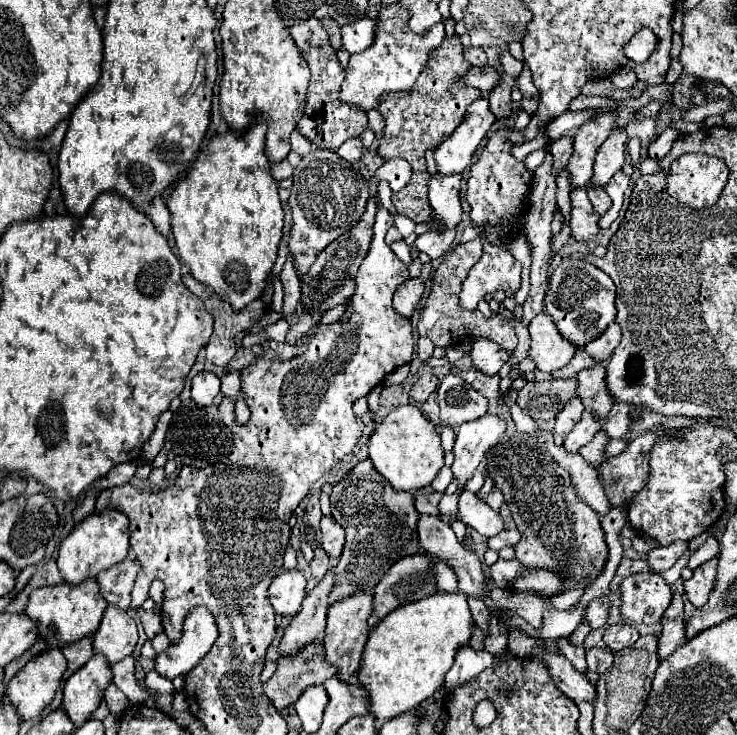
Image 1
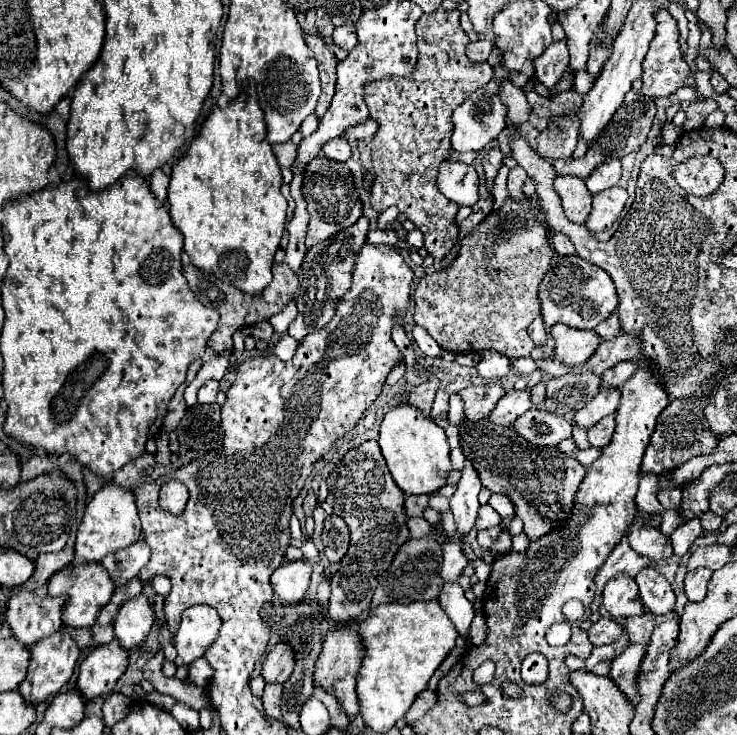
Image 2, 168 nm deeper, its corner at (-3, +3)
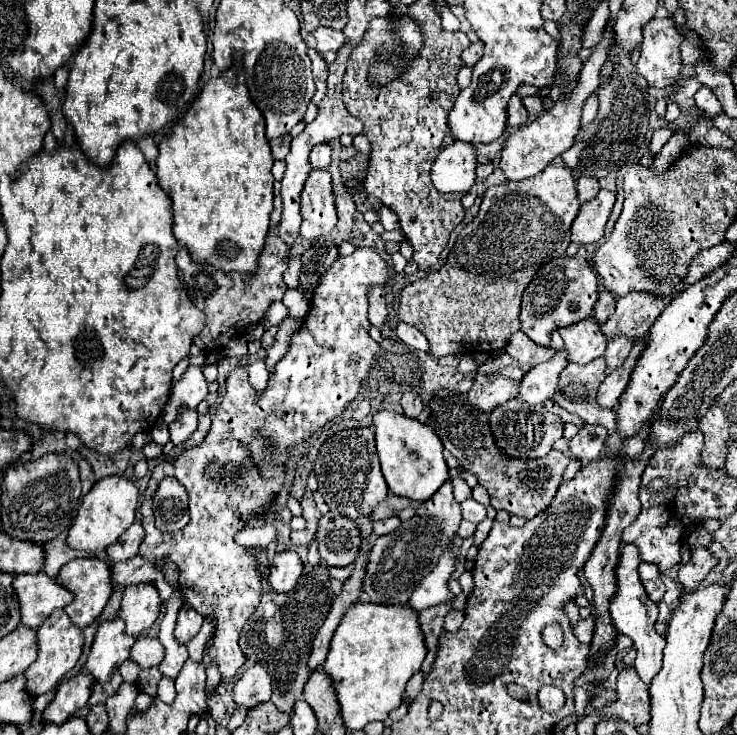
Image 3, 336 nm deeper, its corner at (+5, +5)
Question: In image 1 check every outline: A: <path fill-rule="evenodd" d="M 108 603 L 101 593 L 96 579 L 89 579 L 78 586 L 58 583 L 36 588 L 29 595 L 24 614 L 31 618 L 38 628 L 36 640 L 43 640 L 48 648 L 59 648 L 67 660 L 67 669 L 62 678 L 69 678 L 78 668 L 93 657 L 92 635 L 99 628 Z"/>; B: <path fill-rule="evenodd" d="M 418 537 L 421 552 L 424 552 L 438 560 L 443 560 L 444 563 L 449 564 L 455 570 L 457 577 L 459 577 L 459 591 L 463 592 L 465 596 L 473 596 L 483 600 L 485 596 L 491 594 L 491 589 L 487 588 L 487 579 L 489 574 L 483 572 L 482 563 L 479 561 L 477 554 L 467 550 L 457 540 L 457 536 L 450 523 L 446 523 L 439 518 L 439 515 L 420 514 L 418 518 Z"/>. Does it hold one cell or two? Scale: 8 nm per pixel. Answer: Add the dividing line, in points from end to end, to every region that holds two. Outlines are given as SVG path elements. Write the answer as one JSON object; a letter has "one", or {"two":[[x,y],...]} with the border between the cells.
{"A":{"two":[[91,635],[89,634],[67,644],[61,649]]},"B":"one"}

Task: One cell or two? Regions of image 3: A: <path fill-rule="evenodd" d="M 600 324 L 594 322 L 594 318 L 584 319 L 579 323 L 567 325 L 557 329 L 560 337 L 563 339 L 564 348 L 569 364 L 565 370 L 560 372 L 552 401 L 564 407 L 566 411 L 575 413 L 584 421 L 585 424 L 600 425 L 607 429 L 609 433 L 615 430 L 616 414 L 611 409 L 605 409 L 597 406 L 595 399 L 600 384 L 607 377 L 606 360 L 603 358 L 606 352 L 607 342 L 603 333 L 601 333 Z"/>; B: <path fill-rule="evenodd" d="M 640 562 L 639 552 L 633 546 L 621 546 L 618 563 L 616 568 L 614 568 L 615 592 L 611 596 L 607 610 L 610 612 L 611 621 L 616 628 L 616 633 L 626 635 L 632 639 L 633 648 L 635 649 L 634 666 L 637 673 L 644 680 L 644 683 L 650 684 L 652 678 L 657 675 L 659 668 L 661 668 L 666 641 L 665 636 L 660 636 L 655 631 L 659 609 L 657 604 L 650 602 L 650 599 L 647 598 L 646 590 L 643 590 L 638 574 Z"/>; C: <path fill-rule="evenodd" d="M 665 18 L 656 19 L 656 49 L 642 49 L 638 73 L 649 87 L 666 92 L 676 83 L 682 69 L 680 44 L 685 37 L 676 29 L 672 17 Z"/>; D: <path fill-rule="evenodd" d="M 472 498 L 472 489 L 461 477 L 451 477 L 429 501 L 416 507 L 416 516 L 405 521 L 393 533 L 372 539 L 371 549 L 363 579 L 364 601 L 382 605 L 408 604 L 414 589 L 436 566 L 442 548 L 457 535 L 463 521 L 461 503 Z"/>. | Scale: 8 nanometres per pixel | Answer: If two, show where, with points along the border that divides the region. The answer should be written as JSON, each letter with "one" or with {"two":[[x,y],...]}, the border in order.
{"A":{"two":[[602,356],[597,356],[583,364],[577,362],[569,363]]},"B":"one","C":"one","D":{"two":[[449,480],[452,495],[460,503]]}}

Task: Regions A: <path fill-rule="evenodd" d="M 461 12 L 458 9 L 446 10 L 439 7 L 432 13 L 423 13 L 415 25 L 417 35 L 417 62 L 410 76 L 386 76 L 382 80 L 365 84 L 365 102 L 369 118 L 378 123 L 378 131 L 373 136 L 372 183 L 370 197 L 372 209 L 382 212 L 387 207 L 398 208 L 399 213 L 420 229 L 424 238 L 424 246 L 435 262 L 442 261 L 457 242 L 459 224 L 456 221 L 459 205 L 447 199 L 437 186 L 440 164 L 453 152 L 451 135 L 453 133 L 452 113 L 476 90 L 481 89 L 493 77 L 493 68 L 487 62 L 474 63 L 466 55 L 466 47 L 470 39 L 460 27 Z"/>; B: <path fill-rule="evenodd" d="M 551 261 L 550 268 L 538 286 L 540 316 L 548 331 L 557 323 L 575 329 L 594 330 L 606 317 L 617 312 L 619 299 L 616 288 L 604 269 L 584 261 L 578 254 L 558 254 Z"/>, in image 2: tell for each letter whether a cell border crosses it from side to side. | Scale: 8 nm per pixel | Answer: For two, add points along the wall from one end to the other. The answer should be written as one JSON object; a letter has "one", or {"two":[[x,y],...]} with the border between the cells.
{"A":"one","B":"one"}

